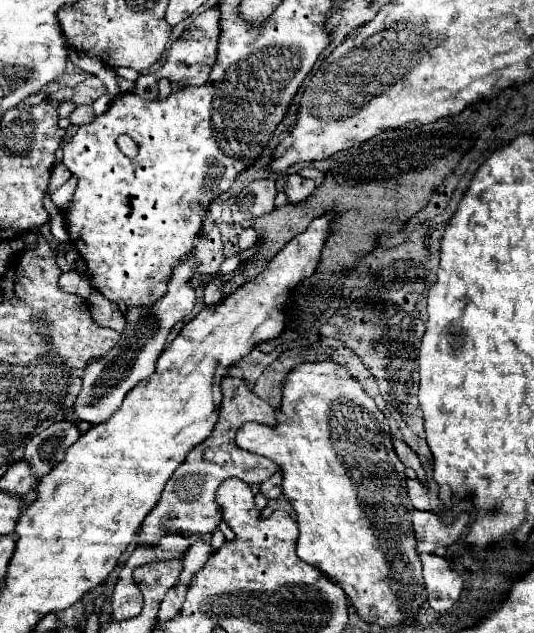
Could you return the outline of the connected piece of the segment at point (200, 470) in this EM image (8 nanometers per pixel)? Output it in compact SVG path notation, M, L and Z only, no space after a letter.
M225 377L221 389L223 389L223 403L219 409L219 421L211 437L201 445L197 445L197 449L193 447L187 455L187 461L173 473L173 477L165 485L159 503L143 521L143 527L137 535L137 539L141 541L139 545L151 545L169 533L213 533L221 523L221 509L215 501L215 491L225 479L237 477L241 481L247 481L247 485L253 485L267 481L273 473L279 471L277 463L269 461L267 457L243 451L235 443L237 429L247 421L273 427L277 423L275 409L267 401L259 399L253 391L249 391L245 381L241 379Z

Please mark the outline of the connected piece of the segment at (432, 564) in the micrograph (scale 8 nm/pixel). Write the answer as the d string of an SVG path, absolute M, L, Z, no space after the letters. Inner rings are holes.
M419 553L423 561L423 579L427 589L427 603L435 611L449 611L461 591L463 591L463 579L459 573L449 569L447 561L443 557L431 555L431 553Z

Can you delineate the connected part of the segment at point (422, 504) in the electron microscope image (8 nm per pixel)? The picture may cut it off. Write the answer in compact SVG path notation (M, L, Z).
M407 479L407 491L409 491L409 499L411 499L415 509L431 511L431 505L429 505L429 499L425 495L425 489L417 479Z

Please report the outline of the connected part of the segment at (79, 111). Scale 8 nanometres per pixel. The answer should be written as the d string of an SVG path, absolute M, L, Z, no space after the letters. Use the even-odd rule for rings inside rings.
M77 105L75 107L75 111L69 115L69 121L71 121L71 125L85 125L85 123L89 123L89 121L93 121L95 119L95 113L93 113L93 107L91 105Z

